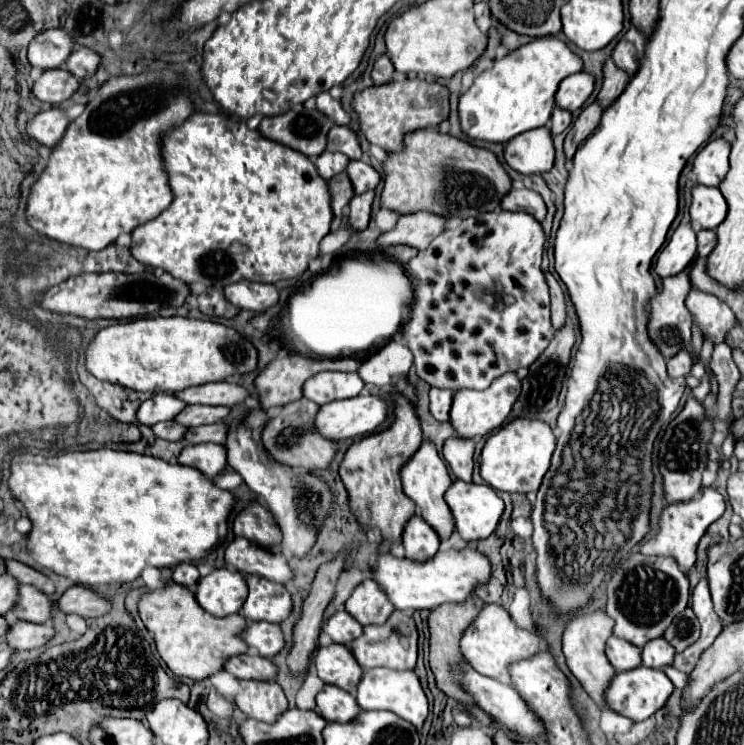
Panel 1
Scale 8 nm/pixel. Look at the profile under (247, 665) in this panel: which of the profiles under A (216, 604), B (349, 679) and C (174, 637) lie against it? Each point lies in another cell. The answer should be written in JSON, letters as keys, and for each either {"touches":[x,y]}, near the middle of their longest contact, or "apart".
{"A":"apart","B":"apart","C":{"touches":[234,656]}}

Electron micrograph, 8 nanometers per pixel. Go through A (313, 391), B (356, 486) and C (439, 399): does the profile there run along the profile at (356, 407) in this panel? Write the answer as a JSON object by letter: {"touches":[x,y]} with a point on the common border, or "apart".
{"A":{"touches":[342,399]},"B":{"touches":[370,434]},"C":"apart"}

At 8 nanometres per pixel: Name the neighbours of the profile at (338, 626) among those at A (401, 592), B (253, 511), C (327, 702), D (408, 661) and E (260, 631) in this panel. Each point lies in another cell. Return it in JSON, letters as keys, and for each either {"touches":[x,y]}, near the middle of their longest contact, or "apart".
{"A":"apart","B":"apart","C":"apart","D":{"touches":[357,637]},"E":"apart"}

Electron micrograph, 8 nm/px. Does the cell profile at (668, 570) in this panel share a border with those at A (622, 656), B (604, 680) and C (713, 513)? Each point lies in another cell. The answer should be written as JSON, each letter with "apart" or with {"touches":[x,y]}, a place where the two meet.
{"A":{"touches":[626,640]},"B":{"touches":[612,620]},"C":{"touches":[663,556]}}

